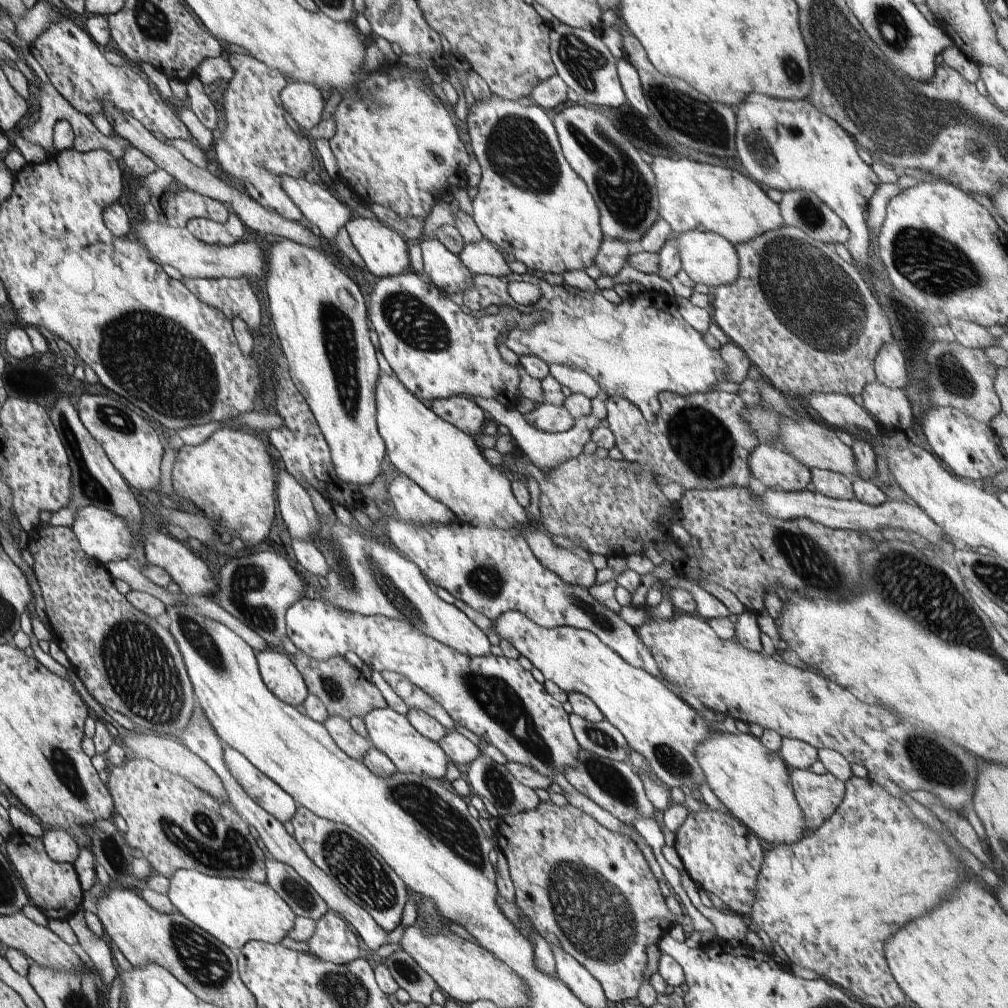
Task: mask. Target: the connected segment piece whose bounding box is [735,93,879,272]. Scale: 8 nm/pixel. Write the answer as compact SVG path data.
M750 93L735 110L737 154L750 172L751 180L784 193L815 193L846 223L850 236L845 245L856 266L864 272L871 246L865 212L879 179L872 167L860 159L856 140L808 100L789 101Z

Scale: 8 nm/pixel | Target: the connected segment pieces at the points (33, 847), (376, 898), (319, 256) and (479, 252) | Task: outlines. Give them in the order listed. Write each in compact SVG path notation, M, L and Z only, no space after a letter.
M14 830L13 835L3 847L7 850L10 862L14 863L14 868L18 870L18 874L21 874L29 898L49 919L68 920L82 908L84 890L75 866L70 863L54 862L45 851L40 838Z
M298 803L296 814L290 821L295 830L294 838L300 848L323 873L342 888L346 896L365 908L387 933L398 928L408 900L407 886L366 838L347 824L316 816Z
M285 239L274 243L266 256L270 264L264 281L269 298L270 327L276 330L294 384L309 404L328 443L339 480L357 487L371 485L382 473L387 450L377 427L375 387L381 371L376 360L377 350L371 341L373 333L366 320L366 291L359 281L336 266L326 253L314 247Z
M484 238L480 242L465 244L459 257L473 275L505 277L512 272L503 253Z

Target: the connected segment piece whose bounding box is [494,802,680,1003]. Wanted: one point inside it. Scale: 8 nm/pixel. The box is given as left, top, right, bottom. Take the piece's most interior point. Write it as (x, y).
(589, 891)

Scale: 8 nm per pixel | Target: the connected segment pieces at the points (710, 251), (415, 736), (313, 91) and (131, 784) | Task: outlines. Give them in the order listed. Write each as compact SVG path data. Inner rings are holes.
M696 229L683 233L672 233L679 244L681 268L694 282L706 284L711 289L733 283L739 277L739 256L735 245L722 235Z
M389 706L374 709L363 716L371 744L383 752L396 765L401 773L412 773L445 781L448 760L438 743L422 736L410 724L406 715L392 710Z
M290 81L281 95L286 110L306 133L322 120L327 96L314 85Z
M138 757L126 761L122 766L114 767L106 777L113 802L116 804L115 812L124 818L128 826L128 832L123 834L125 841L138 855L152 863L154 873L170 878L177 870L190 869L201 871L205 875L250 879L266 884L266 859L271 856L260 838L254 838L250 822L233 807L219 803L213 796L180 775Z

